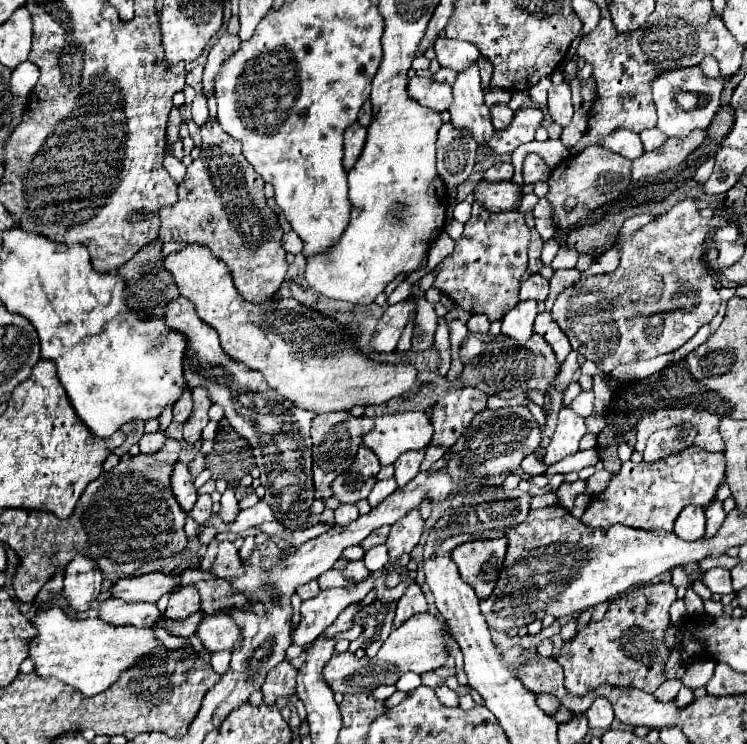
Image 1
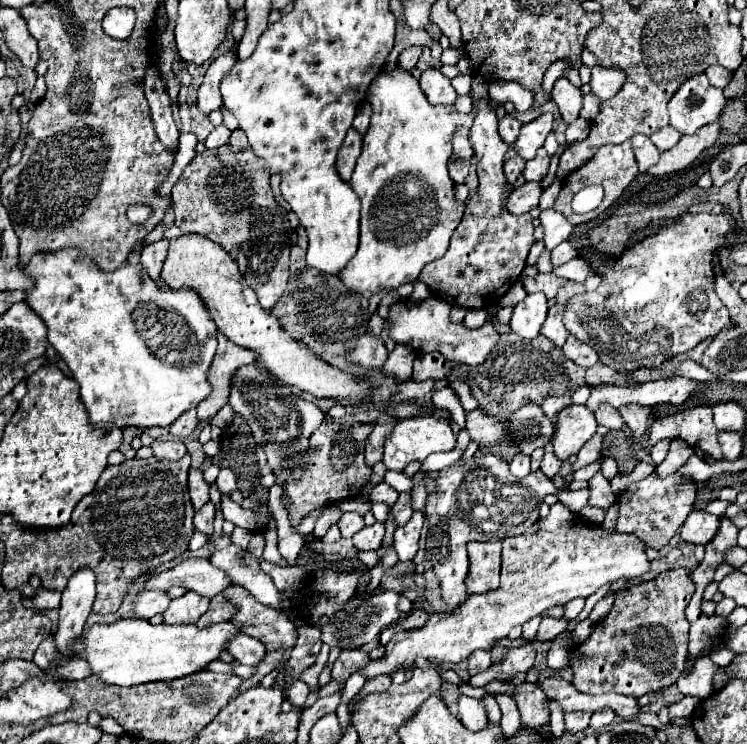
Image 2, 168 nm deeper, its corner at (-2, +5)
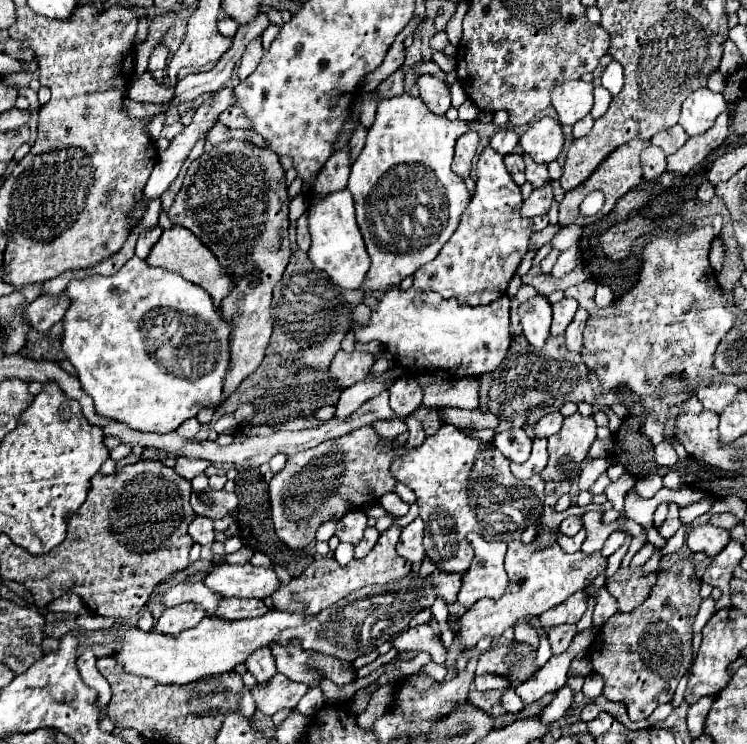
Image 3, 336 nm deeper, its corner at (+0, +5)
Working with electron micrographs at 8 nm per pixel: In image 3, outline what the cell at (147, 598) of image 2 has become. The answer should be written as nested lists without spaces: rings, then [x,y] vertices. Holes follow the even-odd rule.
[[[196,582],[196,584],[176,584],[176,586],[170,586],[164,594],[162,594],[162,606],[164,608],[172,608],[172,606],[178,606],[182,602],[198,602],[198,604],[204,604],[208,616],[214,614],[214,608],[218,606],[220,602],[220,594],[214,594],[212,590],[206,590],[206,586],[202,582]]]

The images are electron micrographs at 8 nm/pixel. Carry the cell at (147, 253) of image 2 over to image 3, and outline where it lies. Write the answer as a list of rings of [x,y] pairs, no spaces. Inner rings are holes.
[[[158,226],[152,228],[152,230],[142,232],[138,242],[136,242],[136,256],[138,258],[146,258],[150,254],[150,250],[154,248],[154,244],[160,240],[160,234],[162,234],[162,230]]]

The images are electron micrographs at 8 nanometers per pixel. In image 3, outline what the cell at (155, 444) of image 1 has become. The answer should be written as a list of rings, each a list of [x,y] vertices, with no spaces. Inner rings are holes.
[[[178,456],[174,470],[176,470],[180,476],[186,476],[186,478],[192,480],[194,474],[204,472],[208,466],[210,466],[210,462],[206,462],[206,460],[192,460],[192,458],[186,458],[186,456]]]

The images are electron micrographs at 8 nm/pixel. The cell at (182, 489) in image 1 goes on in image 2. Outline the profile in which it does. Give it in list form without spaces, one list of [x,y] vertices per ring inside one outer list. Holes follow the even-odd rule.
[[[190,468],[188,488],[190,488],[190,498],[192,498],[192,504],[194,504],[194,510],[200,510],[204,504],[210,502],[210,484],[204,480],[202,470]]]

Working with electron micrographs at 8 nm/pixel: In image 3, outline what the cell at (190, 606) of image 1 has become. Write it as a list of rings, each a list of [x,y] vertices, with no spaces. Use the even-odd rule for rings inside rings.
[[[184,602],[176,608],[164,610],[156,622],[156,630],[164,634],[180,634],[186,628],[196,626],[204,616],[206,616],[206,610],[202,604]]]

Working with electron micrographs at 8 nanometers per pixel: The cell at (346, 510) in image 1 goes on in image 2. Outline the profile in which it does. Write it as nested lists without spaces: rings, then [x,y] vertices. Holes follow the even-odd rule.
[[[346,512],[346,514],[342,514],[342,518],[340,518],[340,522],[338,522],[338,528],[340,528],[340,532],[342,532],[344,538],[352,538],[352,536],[354,536],[356,532],[360,532],[364,526],[366,526],[366,524],[364,524],[364,518],[362,518],[360,514],[356,514],[356,512]]]

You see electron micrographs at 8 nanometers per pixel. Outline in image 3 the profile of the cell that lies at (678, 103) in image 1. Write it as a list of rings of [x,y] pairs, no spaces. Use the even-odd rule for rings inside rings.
[[[706,86],[694,90],[684,102],[680,112],[680,126],[688,136],[704,134],[716,120],[718,114],[726,112],[728,102],[720,92],[712,92]]]

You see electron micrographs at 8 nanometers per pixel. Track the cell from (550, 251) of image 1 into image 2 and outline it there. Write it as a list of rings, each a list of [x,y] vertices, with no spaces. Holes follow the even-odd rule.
[[[562,242],[552,250],[552,266],[554,268],[570,262],[572,258],[578,258],[578,250],[570,242]]]

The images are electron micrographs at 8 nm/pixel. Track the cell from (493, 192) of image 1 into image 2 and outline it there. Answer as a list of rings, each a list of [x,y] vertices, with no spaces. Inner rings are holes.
[[[526,182],[520,188],[514,188],[514,192],[508,198],[508,210],[512,214],[526,214],[532,208],[538,206],[538,200],[542,196],[542,186],[538,182]]]

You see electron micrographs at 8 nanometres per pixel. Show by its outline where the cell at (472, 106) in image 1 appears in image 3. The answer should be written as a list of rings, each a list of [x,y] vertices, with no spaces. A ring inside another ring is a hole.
[[[486,146],[478,158],[478,180],[474,196],[464,210],[456,234],[444,244],[440,254],[418,268],[414,274],[416,290],[434,290],[442,298],[454,298],[460,304],[480,306],[506,294],[510,278],[524,254],[528,252],[528,238],[532,234],[530,222],[520,216],[520,188],[510,178],[504,156],[492,146]]]

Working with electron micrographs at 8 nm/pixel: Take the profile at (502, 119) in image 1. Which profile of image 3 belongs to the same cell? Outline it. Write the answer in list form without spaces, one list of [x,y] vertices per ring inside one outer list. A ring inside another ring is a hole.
[[[502,128],[502,130],[498,130],[498,132],[492,136],[490,146],[492,146],[494,150],[498,150],[500,154],[510,154],[512,148],[518,144],[518,138],[520,138],[520,136],[518,136],[514,130]]]

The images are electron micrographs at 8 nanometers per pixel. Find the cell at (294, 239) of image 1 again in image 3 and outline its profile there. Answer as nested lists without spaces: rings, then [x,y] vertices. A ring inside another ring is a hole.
[[[302,214],[300,216],[300,220],[298,220],[298,226],[296,226],[296,242],[298,242],[298,248],[302,250],[302,252],[308,252],[308,248],[310,248],[310,234],[308,234],[308,226],[306,226],[306,214]]]

